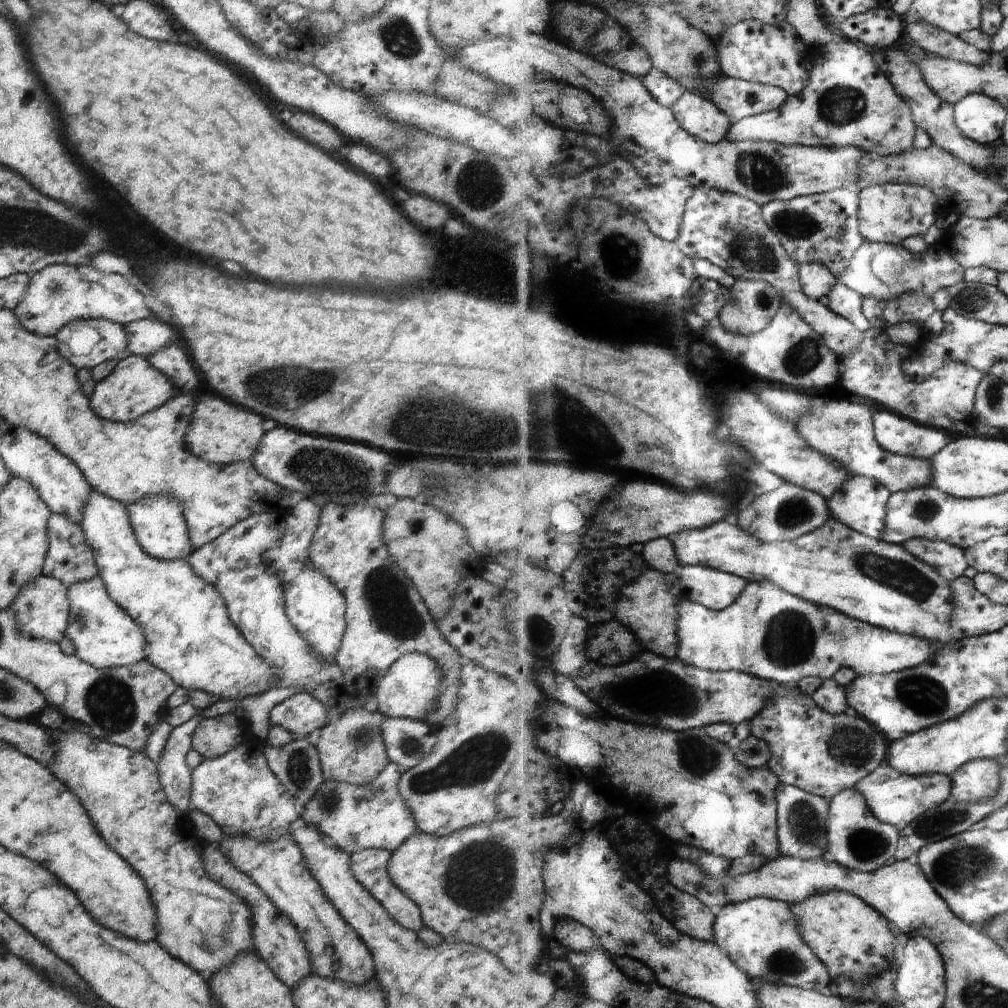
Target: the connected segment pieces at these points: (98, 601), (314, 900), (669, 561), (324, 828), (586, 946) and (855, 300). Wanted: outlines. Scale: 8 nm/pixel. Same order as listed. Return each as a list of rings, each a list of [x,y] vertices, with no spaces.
[[[98,574],[90,580],[71,584],[67,587],[67,597],[69,615],[65,636],[72,640],[80,660],[103,669],[127,667],[145,658],[147,642],[143,628],[111,599]]]
[[[290,833],[264,843],[249,836],[223,834],[216,848],[229,863],[248,875],[274,906],[292,921],[304,941],[314,975],[338,979],[355,986],[365,985],[375,978],[371,952],[309,873],[301,850]]]
[[[670,537],[654,539],[644,546],[644,556],[650,568],[658,569],[663,573],[676,575],[681,564],[675,541]]]
[[[389,762],[372,780],[370,788],[374,792],[374,804],[352,804],[353,784],[324,779],[312,800],[305,804],[300,817],[306,825],[314,827],[324,838],[332,839],[340,849],[350,855],[357,850],[366,849],[384,849],[392,853],[418,832],[416,821],[397,787],[402,772],[399,765]]]
[[[566,920],[562,924],[557,924],[555,938],[558,938],[570,951],[586,954],[596,951],[595,932],[580,921]]]
[[[838,284],[832,292],[832,296],[828,298],[828,302],[832,300],[832,310],[840,312],[842,316],[848,316],[848,320],[852,320],[862,332],[866,332],[870,328],[870,320],[864,314],[864,296],[860,292],[856,292],[853,288],[848,288],[846,284]]]

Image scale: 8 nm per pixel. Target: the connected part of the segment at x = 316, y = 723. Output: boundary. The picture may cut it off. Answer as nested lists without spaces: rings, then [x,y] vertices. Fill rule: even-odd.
[[[304,692],[296,693],[284,700],[284,702],[274,705],[274,708],[269,712],[269,727],[274,725],[281,726],[288,732],[291,732],[291,734],[297,734],[297,738],[300,739],[305,739],[316,728],[326,726],[328,720],[330,720],[330,714],[327,712],[324,704],[321,704],[312,695]]]

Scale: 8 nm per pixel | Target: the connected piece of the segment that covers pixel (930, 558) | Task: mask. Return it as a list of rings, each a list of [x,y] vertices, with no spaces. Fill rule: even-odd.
[[[915,538],[904,544],[921,561],[931,564],[949,581],[965,576],[970,568],[966,550],[962,547],[929,538]]]

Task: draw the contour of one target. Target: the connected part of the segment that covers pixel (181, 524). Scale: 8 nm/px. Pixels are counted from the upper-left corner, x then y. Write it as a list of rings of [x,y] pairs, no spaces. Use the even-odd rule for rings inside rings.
[[[152,495],[125,504],[129,521],[138,544],[150,556],[159,559],[185,559],[194,550],[188,534],[180,501],[174,495]]]

